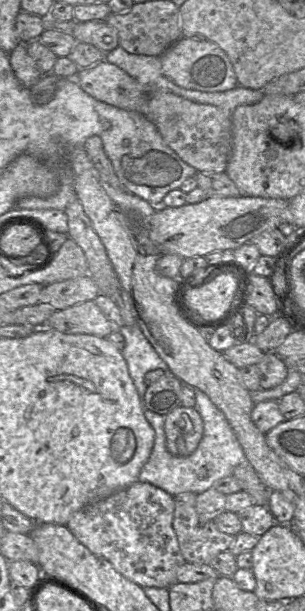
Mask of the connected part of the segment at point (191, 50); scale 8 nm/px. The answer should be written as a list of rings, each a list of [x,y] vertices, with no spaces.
[[[182,36],[160,56],[160,59],[163,74],[182,88],[221,92],[238,85],[227,54],[219,45],[207,39]]]

